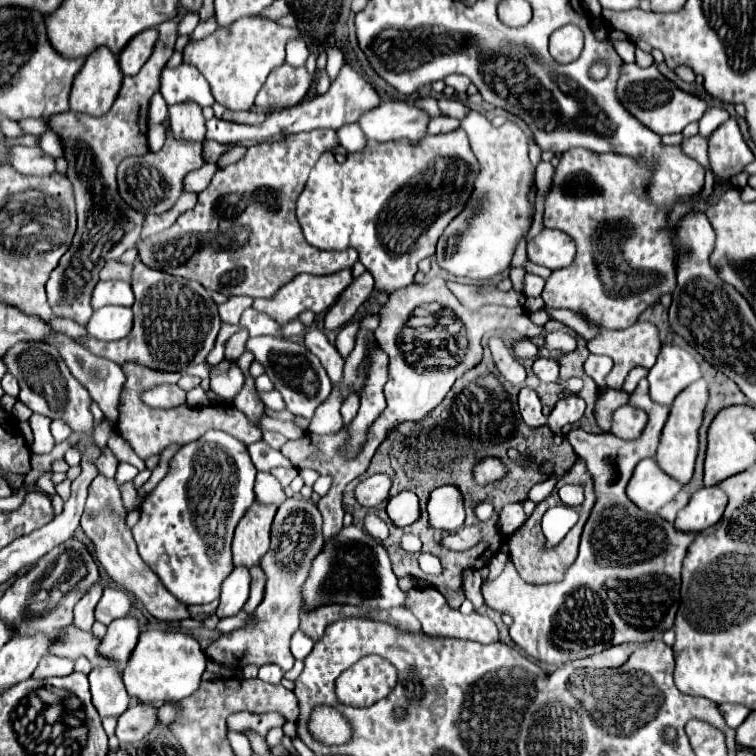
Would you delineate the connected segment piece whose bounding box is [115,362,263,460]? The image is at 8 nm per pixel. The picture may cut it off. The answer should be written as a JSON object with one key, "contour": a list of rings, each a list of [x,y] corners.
{"contour":[[[127,362],[121,368],[127,376],[127,384],[125,384],[123,394],[121,394],[121,412],[119,412],[119,420],[117,420],[115,428],[117,428],[117,434],[133,448],[133,452],[141,460],[147,460],[153,454],[161,454],[163,448],[167,448],[171,442],[177,442],[181,446],[187,444],[187,442],[193,442],[193,440],[201,438],[207,430],[223,430],[223,432],[235,436],[237,440],[241,440],[245,446],[261,440],[261,436],[263,436],[261,428],[251,424],[247,420],[247,416],[233,406],[213,404],[213,406],[207,406],[207,408],[189,408],[187,404],[181,404],[181,406],[169,408],[169,410],[151,408],[151,406],[147,406],[139,400],[139,394],[143,390],[147,390],[151,386],[157,386],[157,384],[163,384],[163,382],[177,382],[181,378],[181,374],[179,372],[171,372],[171,374],[169,372],[159,372],[155,368],[141,366],[137,362]]]}

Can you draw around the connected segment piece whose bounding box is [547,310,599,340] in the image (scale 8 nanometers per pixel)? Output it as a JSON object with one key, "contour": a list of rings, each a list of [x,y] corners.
{"contour":[[[547,310],[549,314],[551,314],[551,318],[553,320],[559,320],[559,322],[563,322],[565,326],[569,326],[573,332],[577,332],[579,336],[583,336],[585,340],[591,340],[593,336],[597,336],[599,334],[599,330],[593,326],[593,328],[589,328],[575,312],[569,312],[569,310]]]}

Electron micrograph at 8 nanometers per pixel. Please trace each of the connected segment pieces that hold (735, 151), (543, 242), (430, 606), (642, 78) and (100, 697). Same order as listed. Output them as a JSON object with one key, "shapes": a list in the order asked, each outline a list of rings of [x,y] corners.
{"shapes":[[[[729,118],[721,128],[711,134],[709,156],[717,184],[721,186],[729,184],[735,174],[743,172],[743,168],[755,160],[751,148],[741,136],[735,118]]],[[[543,230],[527,244],[527,256],[531,262],[541,264],[549,270],[559,270],[575,260],[577,246],[569,234],[561,230]]],[[[427,588],[427,590],[409,590],[407,592],[407,602],[403,604],[405,608],[409,608],[415,618],[421,622],[421,628],[425,634],[429,636],[451,636],[451,638],[463,638],[463,640],[475,640],[481,644],[491,644],[499,640],[497,634],[497,626],[489,616],[481,616],[477,612],[471,612],[469,616],[463,616],[459,610],[449,608],[447,600],[443,598],[441,592],[437,592],[435,588]]],[[[635,62],[621,66],[621,76],[617,80],[617,98],[631,116],[661,136],[681,132],[687,124],[701,120],[707,110],[707,102],[703,98],[679,90],[657,70],[657,66],[639,68]]],[[[115,666],[93,668],[89,672],[89,682],[91,682],[93,706],[97,708],[101,718],[107,716],[119,718],[129,708],[131,698],[127,696],[119,668]]]]}

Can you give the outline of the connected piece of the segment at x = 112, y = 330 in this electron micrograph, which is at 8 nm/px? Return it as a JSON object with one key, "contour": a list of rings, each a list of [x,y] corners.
{"contour":[[[103,306],[99,308],[89,324],[89,336],[97,340],[121,340],[133,328],[133,312],[125,306]]]}

